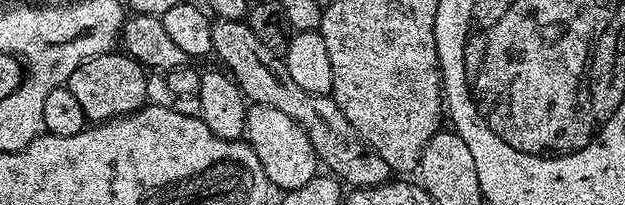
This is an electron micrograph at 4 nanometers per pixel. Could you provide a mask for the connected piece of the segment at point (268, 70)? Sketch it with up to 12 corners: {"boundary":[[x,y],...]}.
{"boundary":[[215,19],[213,55],[250,104],[305,130],[351,189],[391,179],[334,99],[308,94],[246,20]]}

